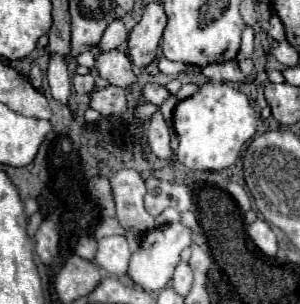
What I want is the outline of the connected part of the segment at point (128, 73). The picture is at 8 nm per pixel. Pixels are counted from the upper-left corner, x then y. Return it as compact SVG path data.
M96 44L94 50L90 50L96 58L96 72L108 80L110 84L114 86L120 86L120 88L128 88L136 78L132 74L132 66L130 66L130 58L120 52L120 50L100 50L100 46Z

